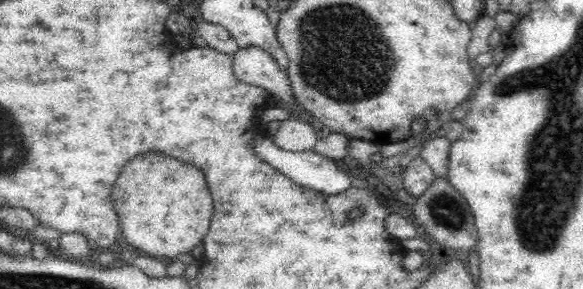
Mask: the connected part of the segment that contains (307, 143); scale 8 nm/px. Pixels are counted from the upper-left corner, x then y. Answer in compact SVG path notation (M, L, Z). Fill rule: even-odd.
M290 117L273 136L275 145L289 152L308 152L317 143L316 126L313 123Z

